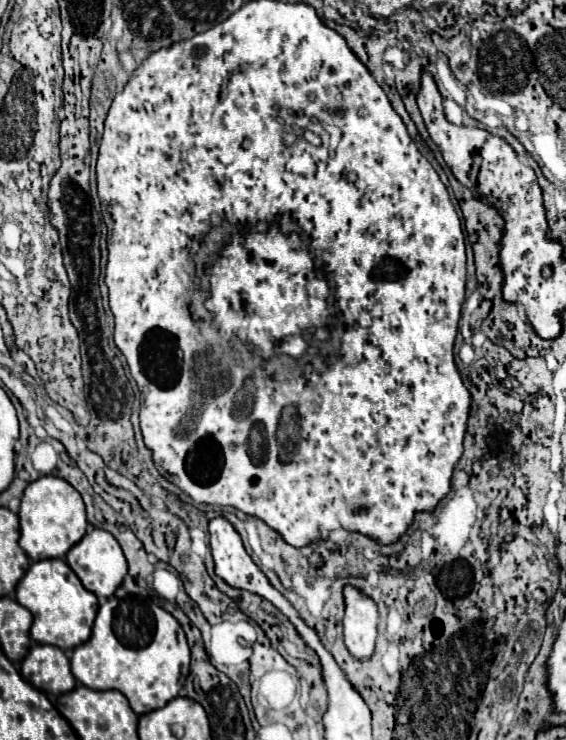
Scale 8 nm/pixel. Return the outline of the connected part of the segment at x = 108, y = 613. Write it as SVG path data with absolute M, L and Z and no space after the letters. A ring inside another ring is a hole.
M111 596L107 602L99 606L91 638L73 650L71 672L83 686L91 690L119 690L129 700L135 714L141 716L151 710L163 708L169 700L177 698L189 674L189 660L191 654L189 654L187 638L175 616L171 616L167 610L157 606L151 598L131 596L119 600Z

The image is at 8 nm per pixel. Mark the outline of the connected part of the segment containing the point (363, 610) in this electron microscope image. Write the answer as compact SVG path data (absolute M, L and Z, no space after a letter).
M349 584L343 588L343 598L345 598L345 616L343 616L345 644L355 658L365 660L375 650L377 620L379 620L377 604L373 598L365 596L355 586Z

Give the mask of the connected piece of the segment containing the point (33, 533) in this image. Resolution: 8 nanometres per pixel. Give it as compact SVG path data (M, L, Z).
M41 476L39 480L31 482L25 488L25 494L21 498L19 522L21 522L19 546L33 562L45 558L65 558L65 554L87 532L87 516L81 494L69 482L57 476Z

